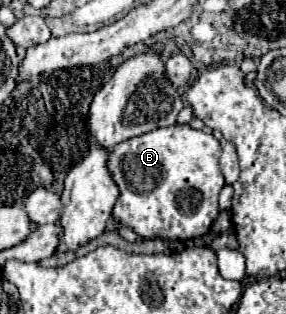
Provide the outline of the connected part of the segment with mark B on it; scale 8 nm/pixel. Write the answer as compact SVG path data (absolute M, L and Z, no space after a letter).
M189 124L157 128L113 146L107 162L109 174L119 188L119 198L111 210L113 222L131 228L145 240L203 236L219 216L217 198L225 186L219 158L219 140Z

